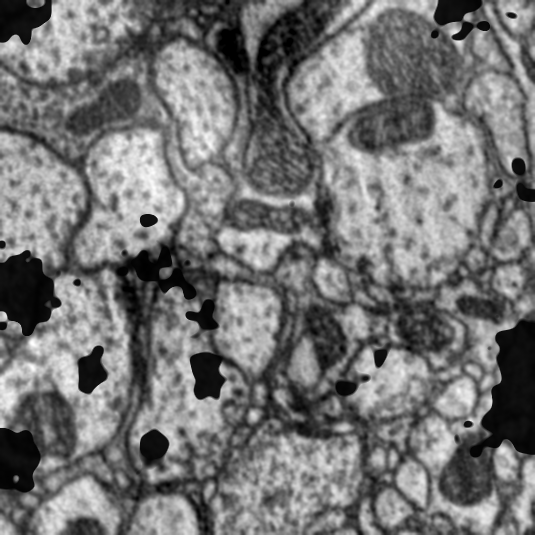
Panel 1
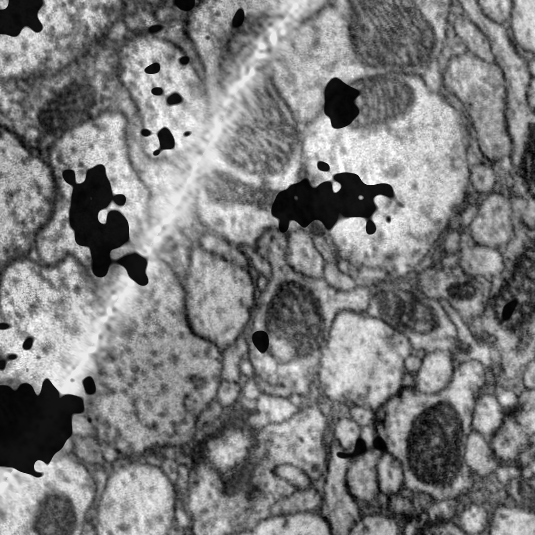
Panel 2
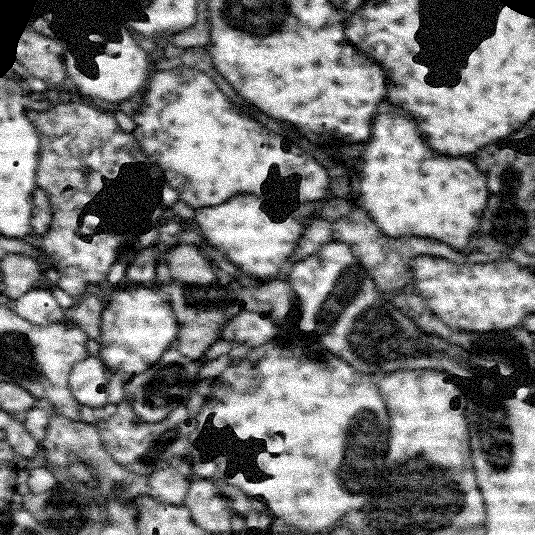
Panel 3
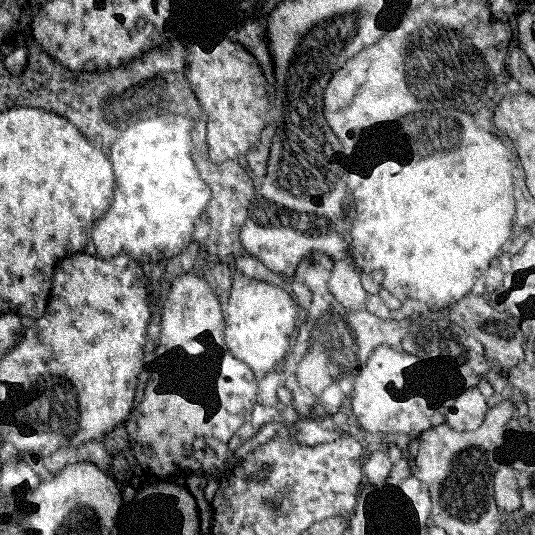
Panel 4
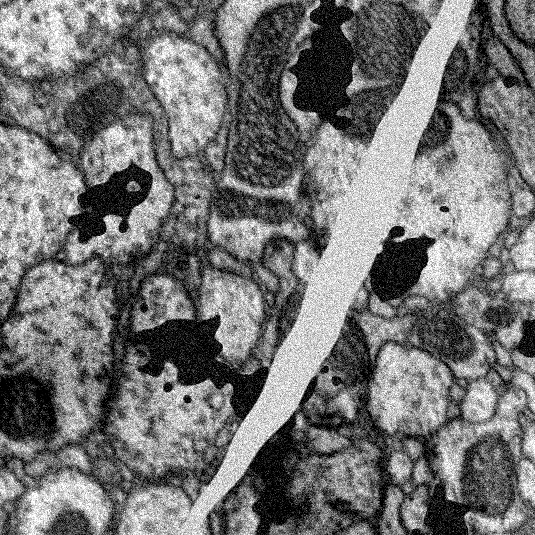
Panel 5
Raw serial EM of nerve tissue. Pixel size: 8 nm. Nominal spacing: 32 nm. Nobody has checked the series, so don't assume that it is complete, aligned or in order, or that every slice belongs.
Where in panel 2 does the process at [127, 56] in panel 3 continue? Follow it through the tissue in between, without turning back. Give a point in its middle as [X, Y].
[138, 509]

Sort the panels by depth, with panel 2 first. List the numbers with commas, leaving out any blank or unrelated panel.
2, 5, 4, 1, 3

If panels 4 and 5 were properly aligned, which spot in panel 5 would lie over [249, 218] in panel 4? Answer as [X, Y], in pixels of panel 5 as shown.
[212, 211]

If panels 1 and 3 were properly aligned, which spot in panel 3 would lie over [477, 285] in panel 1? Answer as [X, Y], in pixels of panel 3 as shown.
[180, 455]

